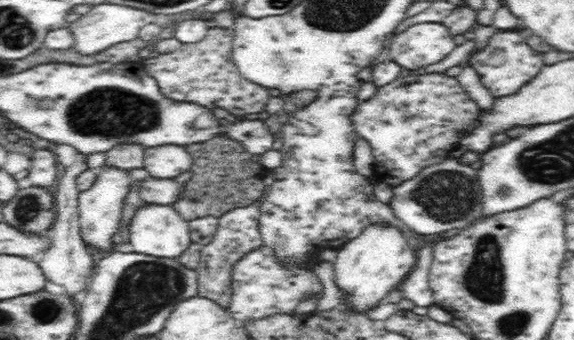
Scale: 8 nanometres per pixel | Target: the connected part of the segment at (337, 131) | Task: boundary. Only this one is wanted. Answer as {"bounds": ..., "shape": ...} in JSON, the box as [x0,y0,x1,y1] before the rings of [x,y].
{"bounds":[259,84,398,268],"shape":[[[349,84],[327,86],[319,92],[319,98],[290,114],[283,126],[283,146],[281,170],[285,178],[267,182],[267,190],[261,200],[259,232],[265,247],[274,252],[276,263],[283,268],[307,268],[318,260],[319,252],[325,248],[339,249],[356,237],[362,228],[377,221],[393,221],[398,218],[393,214],[389,203],[375,199],[373,185],[365,176],[357,174],[353,166],[353,148],[358,134],[353,132],[350,116],[353,108],[360,102],[355,98],[357,88]]]}

